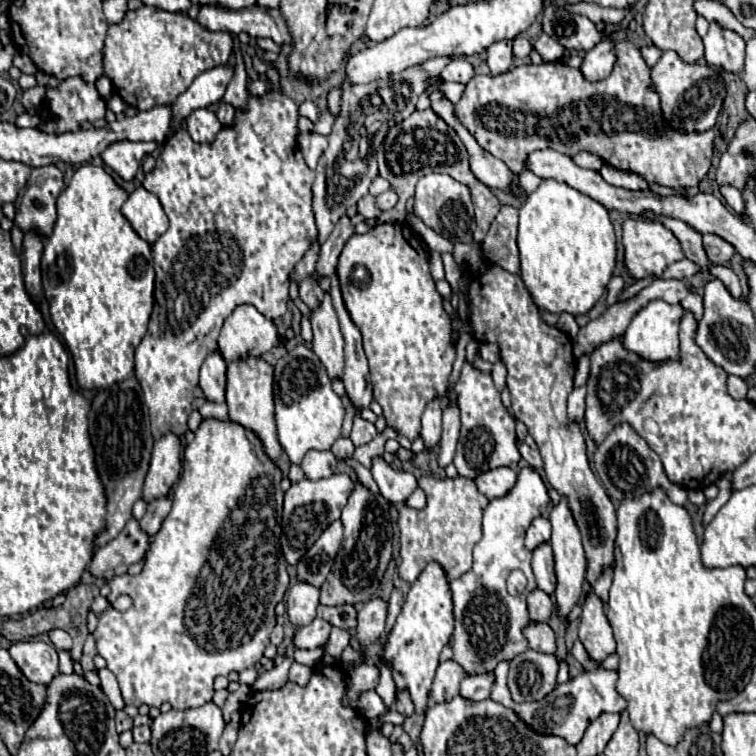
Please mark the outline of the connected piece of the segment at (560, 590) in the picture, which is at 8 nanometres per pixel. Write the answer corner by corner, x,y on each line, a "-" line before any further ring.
566,498
560,500
560,504
552,510
550,514
550,522
552,522
552,550
554,550
554,560
556,560
556,592
554,592
554,604
556,604
556,614
562,618
564,624
568,624
568,614
574,608
574,604
578,602
578,598
582,596
582,586
584,586
584,574
586,574
586,558
584,558
584,550
582,550
582,540
578,534
578,528
574,526
574,518
568,510

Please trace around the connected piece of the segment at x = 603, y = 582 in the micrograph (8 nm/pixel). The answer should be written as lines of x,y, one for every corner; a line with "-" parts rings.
608,566
606,570
604,570
604,574
596,580
596,584
594,584
594,592
596,592
596,596
606,604
608,602
608,590
610,590
610,584
612,584
612,568

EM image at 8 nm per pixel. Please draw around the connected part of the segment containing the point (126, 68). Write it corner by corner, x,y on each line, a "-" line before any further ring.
142,6
138,12
128,12
122,24
108,28
104,42
104,72
128,106
150,110
154,106
172,104
174,98
178,98
178,94
182,94
198,74
228,64
232,46
234,42
228,32
208,32
206,28
198,26
198,22
192,20
186,12
166,12
154,6

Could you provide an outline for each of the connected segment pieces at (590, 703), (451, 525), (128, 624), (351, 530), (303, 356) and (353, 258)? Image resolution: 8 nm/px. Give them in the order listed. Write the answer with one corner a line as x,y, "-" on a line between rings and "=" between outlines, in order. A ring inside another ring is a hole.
502,660
496,670
496,682
494,682
494,690
492,690
492,700
502,702
504,706
510,706
512,710
518,710
518,716
530,724
534,730
542,732
542,734
556,734
562,736
566,742
570,744
578,744
582,740
584,730
588,728
588,724
598,718
602,712
622,712
626,708
626,700
616,692
616,672
614,670
604,670
602,666
592,670
592,672
584,672
580,676
576,676
574,680
556,686
546,698
542,698
540,702
524,702
524,704
516,704
510,698
510,692
506,690
506,674
508,674
508,660
=
422,476
418,486
424,490
428,504
424,510
410,510
404,506
398,514
400,528
400,578
416,582
428,562
438,562
448,580
456,580
472,568
472,548
482,538
482,512
488,502
484,494
478,494
470,478
432,478
=
202,420
194,442
184,450
184,470
172,494
172,510
150,544
142,572
138,576
120,574
108,580
108,602
114,602
120,594
128,594
134,600
128,612
104,610
94,630
98,654
116,674
126,704
160,708
168,702
176,710
204,706
214,696
212,684
216,676
254,666
270,644
268,636
276,626
274,608
282,602
288,588
286,560
280,548
282,528
278,522
282,492
276,492
283,476
279,466
266,456
259,438
249,431
236,422
=
356,482
354,494
348,498
348,504
342,510
344,542
342,550
336,556
332,572
320,588
320,604
340,606
340,604
364,604
372,600
380,590
380,580
392,560
392,536
388,500
368,492
362,484
=
304,344
292,348
274,366
274,402
280,446
286,450
292,464
300,464
308,450
330,450
340,436
344,420
344,404
332,390
326,368
320,358
=
376,224
368,234
354,234
346,242
338,258
336,276
340,282
344,306
356,328
362,332
364,352
370,366
370,380
374,386
374,400
382,406
386,424
396,428
408,440
414,440
420,434
420,416
426,402
446,392
452,362
456,358
450,336
450,318
442,308
442,296
438,294
428,270
428,252
414,238
408,226

